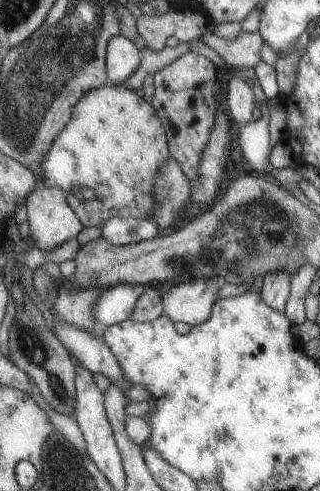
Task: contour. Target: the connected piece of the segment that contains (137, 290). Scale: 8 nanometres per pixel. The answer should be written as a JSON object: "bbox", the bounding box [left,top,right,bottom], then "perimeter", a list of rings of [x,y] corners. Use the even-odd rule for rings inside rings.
{"bbox":[93,284,146,327],"perimeter":[[[117,284],[111,288],[101,290],[101,296],[95,300],[93,316],[97,323],[105,327],[129,319],[133,314],[137,300],[145,292],[146,286],[142,284]]]}

